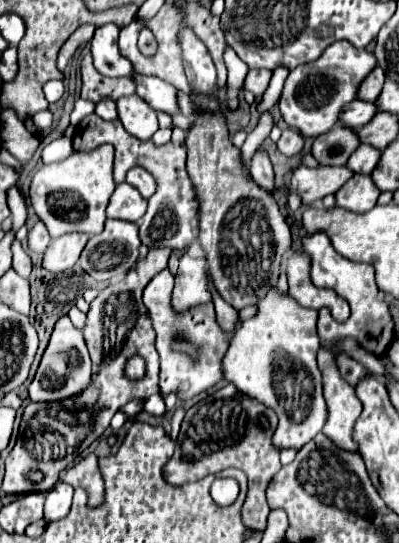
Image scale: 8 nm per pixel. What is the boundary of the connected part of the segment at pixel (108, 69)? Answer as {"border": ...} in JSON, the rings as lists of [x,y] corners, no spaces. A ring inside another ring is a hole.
{"border":[[[107,23],[105,27],[99,27],[95,31],[91,39],[93,65],[99,73],[107,77],[129,77],[133,75],[133,65],[119,53],[117,39],[119,39],[119,27],[113,23]]]}

